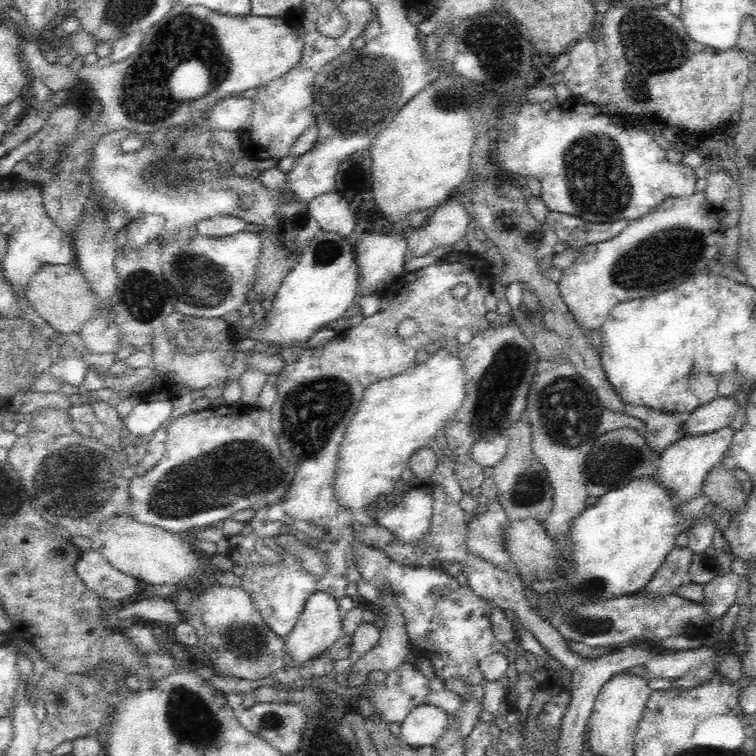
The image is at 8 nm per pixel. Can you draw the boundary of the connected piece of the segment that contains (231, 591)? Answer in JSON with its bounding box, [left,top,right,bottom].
[186,584,289,681]

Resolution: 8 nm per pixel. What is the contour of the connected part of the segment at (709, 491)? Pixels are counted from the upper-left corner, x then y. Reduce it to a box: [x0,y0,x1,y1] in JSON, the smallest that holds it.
[701,462,746,515]

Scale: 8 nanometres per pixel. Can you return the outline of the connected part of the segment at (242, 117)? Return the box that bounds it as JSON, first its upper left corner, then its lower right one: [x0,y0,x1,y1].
[208,96,252,133]

